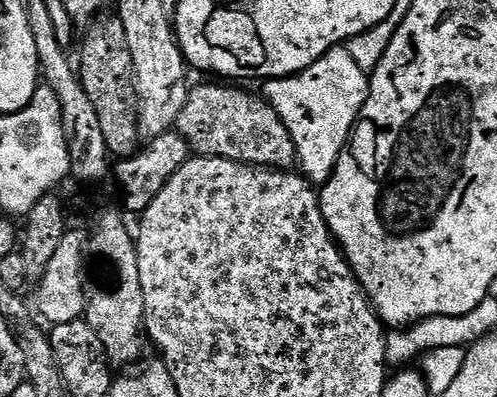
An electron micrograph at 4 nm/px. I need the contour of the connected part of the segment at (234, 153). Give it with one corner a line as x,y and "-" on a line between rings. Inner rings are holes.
236,85
197,86
190,89
187,104
179,112
175,130
187,140
190,151
197,156
210,158
230,158
236,162
245,162
249,166
267,166
275,170
288,170
298,161
297,149
275,108
271,108
264,97
248,94
245,90
236,90

